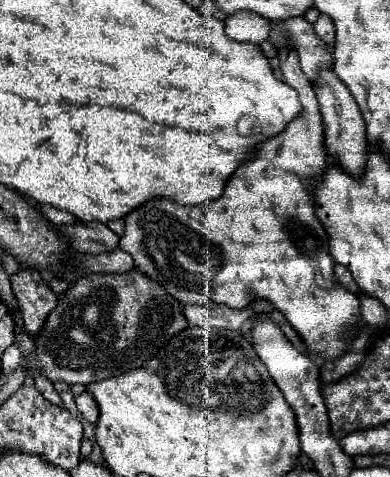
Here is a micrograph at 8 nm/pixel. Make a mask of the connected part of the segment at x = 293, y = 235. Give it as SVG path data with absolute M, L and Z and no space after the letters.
M279 48L279 60L281 60L281 68L285 72L285 82L289 86L293 86L297 92L299 92L299 102L303 106L303 114L299 118L295 118L291 124L287 124L287 128L277 134L275 138L263 142L259 146L259 154L249 160L247 164L241 164L235 174L231 176L231 180L227 182L225 186L225 192L219 200L213 200L211 204L207 206L179 206L171 200L149 200L147 204L143 204L141 208L133 210L127 218L125 218L125 232L121 236L121 242L119 242L119 248L123 248L125 252L129 252L135 260L135 266L137 270L141 270L145 276L149 276L151 280L159 282L171 296L175 296L181 304L225 304L229 308L247 308L249 304L253 304L255 300L267 300L271 302L283 316L285 320L297 330L297 334L301 336L301 340L305 342L307 346L307 354L313 356L313 358L321 358L321 360L337 360L341 358L347 350L349 350L349 342L357 336L357 330L359 330L359 324L363 322L363 316L361 316L361 310L359 310L359 296L357 294L351 294L349 290L345 290L337 280L335 280L335 274L333 274L333 268L335 268L335 262L329 254L329 236L323 228L323 224L319 222L319 218L315 216L315 202L313 202L313 180L317 180L323 170L327 168L327 152L325 152L325 146L323 146L323 122L321 122L321 114L319 114L319 104L315 104L315 92L313 92L313 86L311 82L307 80L307 76L303 76L303 70L299 66L299 58L295 56L295 52L291 52L291 48Z

